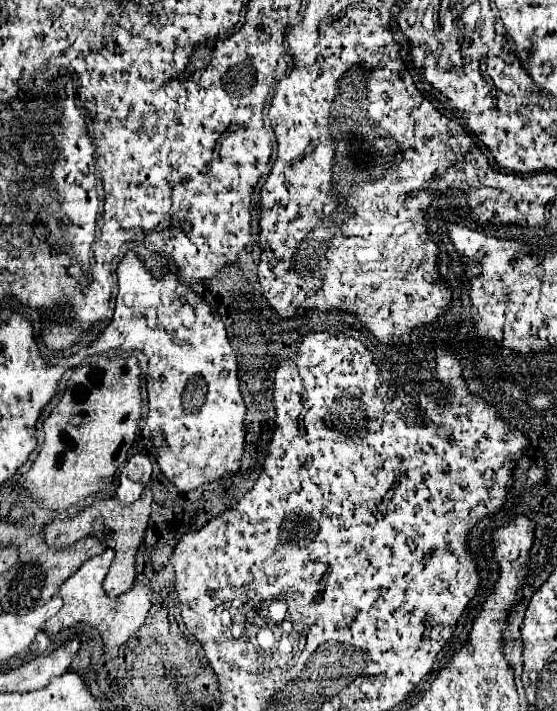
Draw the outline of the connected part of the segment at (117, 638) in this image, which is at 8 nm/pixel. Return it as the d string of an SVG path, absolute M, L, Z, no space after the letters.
M107 549L103 555L99 557L91 557L87 559L59 589L59 595L63 597L63 607L59 609L59 613L51 619L45 621L45 631L47 633L57 633L65 627L69 627L71 623L89 623L93 627L97 627L101 631L101 637L107 641L107 653L105 657L115 657L117 651L133 637L133 633L145 623L147 611L151 609L151 591L149 587L143 585L133 585L131 591L119 595L119 597L109 597L103 589L103 581L105 575L109 571L110 565L115 557L113 549Z

